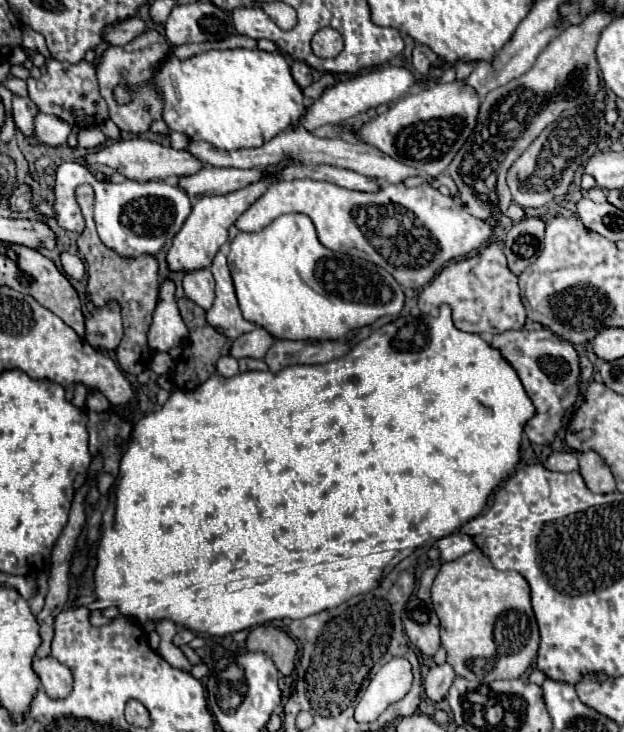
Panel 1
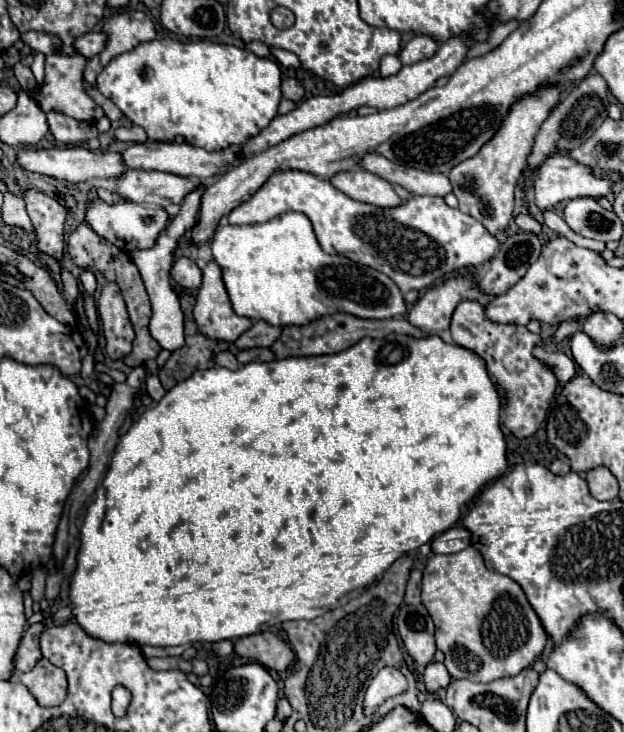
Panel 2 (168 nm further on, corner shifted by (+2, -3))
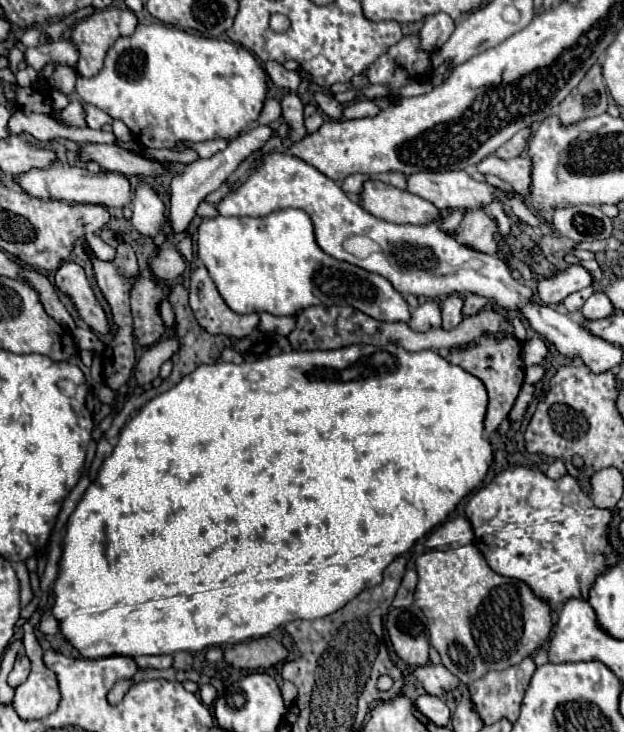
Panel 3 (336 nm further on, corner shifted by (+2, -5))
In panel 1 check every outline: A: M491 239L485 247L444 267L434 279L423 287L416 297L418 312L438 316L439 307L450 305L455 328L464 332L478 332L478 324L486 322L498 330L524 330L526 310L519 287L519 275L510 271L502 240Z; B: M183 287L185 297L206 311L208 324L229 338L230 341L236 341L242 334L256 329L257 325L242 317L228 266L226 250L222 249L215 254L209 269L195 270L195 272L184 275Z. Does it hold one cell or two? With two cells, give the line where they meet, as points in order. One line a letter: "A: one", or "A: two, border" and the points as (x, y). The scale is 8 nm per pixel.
A: one
B: two, border (209, 269), (214, 281), (214, 298), (212, 305), (207, 311)

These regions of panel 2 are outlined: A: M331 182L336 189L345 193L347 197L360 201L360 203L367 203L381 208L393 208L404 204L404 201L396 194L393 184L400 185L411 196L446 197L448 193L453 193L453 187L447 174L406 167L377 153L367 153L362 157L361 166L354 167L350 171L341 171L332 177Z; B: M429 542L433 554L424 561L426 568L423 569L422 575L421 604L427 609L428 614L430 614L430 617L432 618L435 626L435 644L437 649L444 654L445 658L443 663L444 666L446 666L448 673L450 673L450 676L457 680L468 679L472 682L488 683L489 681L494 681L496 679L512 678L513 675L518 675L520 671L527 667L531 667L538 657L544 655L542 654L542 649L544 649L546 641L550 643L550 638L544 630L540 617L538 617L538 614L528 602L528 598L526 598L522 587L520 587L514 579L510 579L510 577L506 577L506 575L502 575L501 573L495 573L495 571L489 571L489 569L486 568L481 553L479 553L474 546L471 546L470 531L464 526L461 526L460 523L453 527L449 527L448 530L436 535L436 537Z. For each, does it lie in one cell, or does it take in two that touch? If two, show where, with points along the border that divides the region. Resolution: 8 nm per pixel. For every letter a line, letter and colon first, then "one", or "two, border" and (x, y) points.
A: two, border (361, 166), (377, 174), (392, 184)
B: two, border (470, 546), (468, 545), (458, 552), (433, 554)

